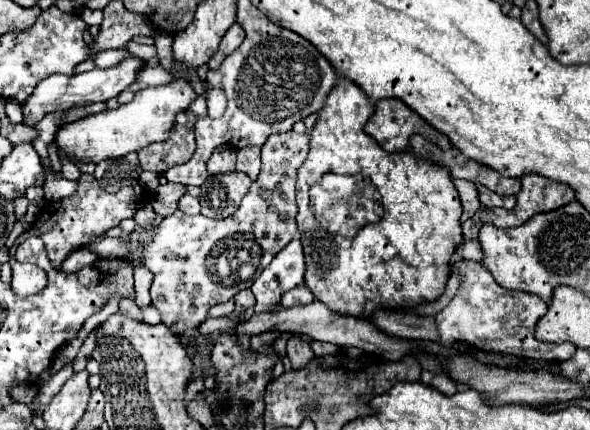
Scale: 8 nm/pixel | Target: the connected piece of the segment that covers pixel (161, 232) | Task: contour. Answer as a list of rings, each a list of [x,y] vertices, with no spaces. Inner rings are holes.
[[[294,130],[272,134],[262,146],[262,170],[232,216],[212,220],[202,214],[188,216],[176,210],[156,224],[152,236],[144,240],[134,242],[126,236],[98,236],[84,244],[84,248],[92,250],[98,258],[132,260],[134,254],[138,254],[142,264],[154,274],[150,296],[162,322],[176,336],[194,332],[208,318],[212,306],[234,298],[234,294],[244,288],[250,288],[262,268],[266,268],[298,232],[294,184],[296,170],[306,160],[306,154],[308,134],[296,134]]]

